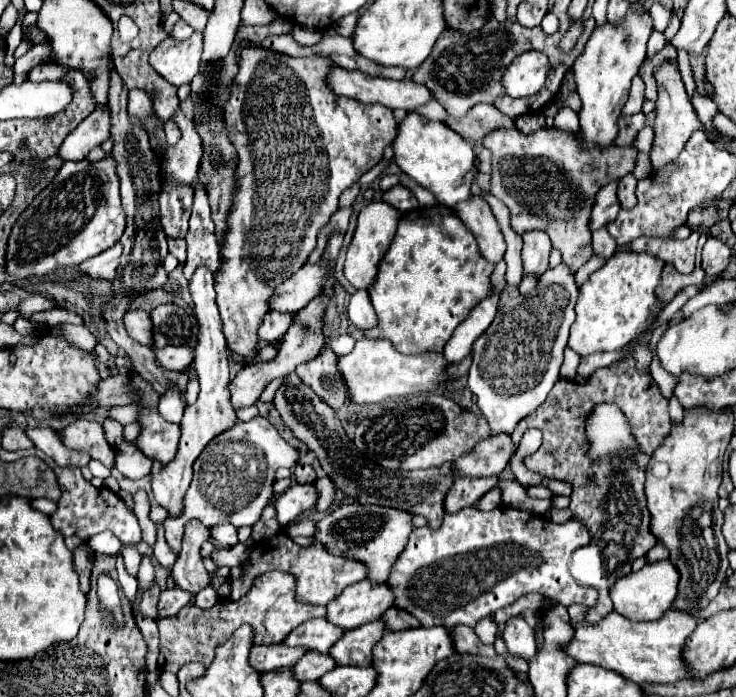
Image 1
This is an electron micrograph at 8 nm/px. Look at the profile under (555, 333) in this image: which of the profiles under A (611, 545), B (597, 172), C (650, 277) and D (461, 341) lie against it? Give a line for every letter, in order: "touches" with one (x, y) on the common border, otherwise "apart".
A: touches (537, 408)
B: touches (569, 266)
C: touches (575, 315)
D: touches (483, 332)

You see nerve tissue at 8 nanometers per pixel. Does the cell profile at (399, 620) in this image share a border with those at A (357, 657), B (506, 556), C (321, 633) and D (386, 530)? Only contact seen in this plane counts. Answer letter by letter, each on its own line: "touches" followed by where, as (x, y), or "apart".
A: touches (383, 623)
B: touches (408, 613)
C: apart
D: apart

